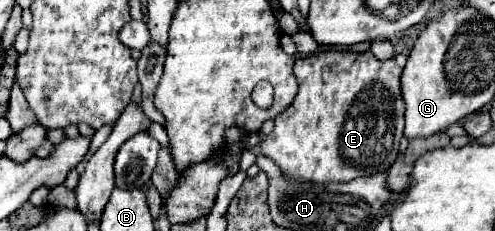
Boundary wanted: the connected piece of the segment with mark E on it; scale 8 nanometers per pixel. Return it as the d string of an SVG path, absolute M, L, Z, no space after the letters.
M317 52L295 60L295 76L299 92L293 106L277 116L275 130L259 144L261 154L277 162L285 176L311 182L349 182L359 176L385 172L395 162L403 138L405 114L405 100L399 82L401 68L395 60L381 62L371 52Z

